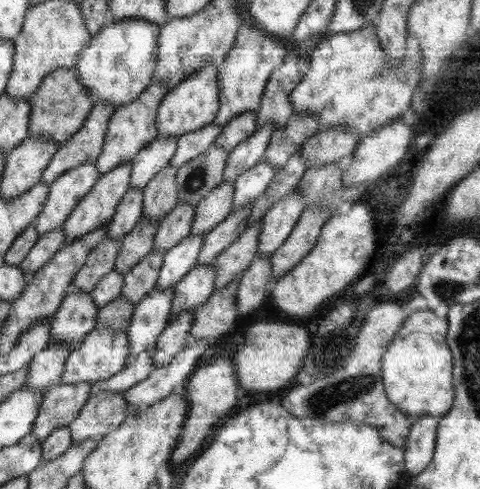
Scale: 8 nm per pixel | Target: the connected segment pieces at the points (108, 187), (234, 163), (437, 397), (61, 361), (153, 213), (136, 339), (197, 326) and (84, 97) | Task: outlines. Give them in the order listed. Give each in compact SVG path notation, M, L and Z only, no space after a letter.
M131 161L125 162L98 178L90 193L80 200L63 223L65 244L93 232L111 220L121 199L131 188L132 168Z
M264 123L250 137L242 140L229 152L223 182L234 182L242 172L253 168L267 151L274 132L272 123Z
M418 310L402 323L400 330L391 338L386 352L382 355L382 380L388 400L402 412L417 417L438 418L445 415L454 404L452 386L452 352L446 344L448 334L447 316L437 316L434 311Z
M58 341L46 347L30 362L28 380L22 387L46 390L60 383L66 360L72 351L72 347L66 347L66 343L58 344Z
M170 163L160 170L143 188L142 217L161 222L166 213L178 204L177 168Z
M154 287L134 308L126 333L130 339L130 355L154 349L156 341L173 316L174 287Z
M236 275L228 285L216 289L198 309L195 310L194 324L192 324L193 340L204 339L208 346L230 331L240 320L237 306L236 290L238 290L240 275Z
M60 67L48 73L36 89L36 92L29 98L29 101L30 122L28 127L30 127L30 130L28 130L28 134L32 135L32 137L40 136L46 137L46 139L52 139L58 146L64 144L75 132L78 132L79 128L82 128L92 107L98 102L94 98L94 95L90 95L90 91L86 90L86 85L78 79L78 73L76 73L75 67Z

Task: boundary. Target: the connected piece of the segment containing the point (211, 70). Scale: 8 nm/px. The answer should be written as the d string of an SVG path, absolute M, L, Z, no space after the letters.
M206 64L206 67L202 66L198 71L186 75L164 95L156 114L158 137L178 138L182 134L202 128L215 120L220 106L217 76L217 66Z

